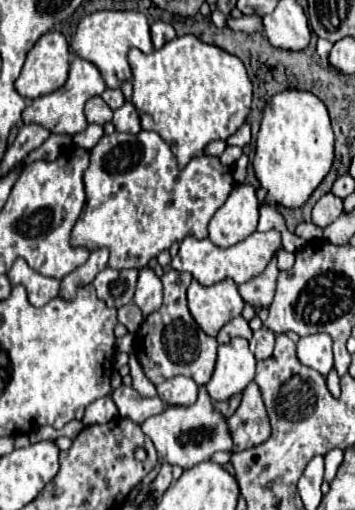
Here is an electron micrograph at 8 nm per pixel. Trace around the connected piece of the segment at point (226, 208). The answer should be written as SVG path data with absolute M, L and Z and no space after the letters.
M247 183L237 185L225 205L209 221L209 239L217 247L231 247L247 239L257 229L259 201Z

